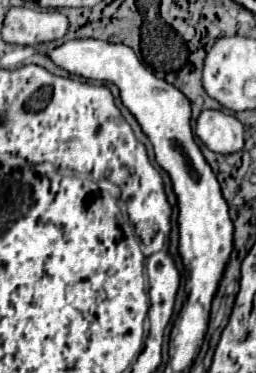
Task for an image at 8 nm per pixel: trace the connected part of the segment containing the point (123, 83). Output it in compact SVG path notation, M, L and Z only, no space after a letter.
M85 38L85 40L69 40L65 44L61 44L59 48L47 52L51 56L51 60L71 72L71 74L79 74L83 78L91 78L91 80L107 80L113 82L119 92L121 92L121 102L123 106L129 108L129 112L137 118L141 130L145 132L145 136L151 140L153 148L155 148L155 156L157 156L157 164L171 176L173 180L173 190L177 194L179 200L179 254L183 258L183 268L185 268L185 290L187 290L187 298L201 302L205 306L205 310L211 308L213 296L217 292L217 286L223 278L225 266L231 260L231 252L233 252L233 222L229 218L229 206L221 196L221 186L217 182L217 176L213 174L211 166L207 164L207 160L203 158L199 146L195 144L193 132L191 132L191 102L187 100L187 96L183 96L183 92L179 92L173 84L167 84L163 78L155 76L155 72L144 64L137 54L125 46L125 44L109 44L103 40L93 40L93 38Z

